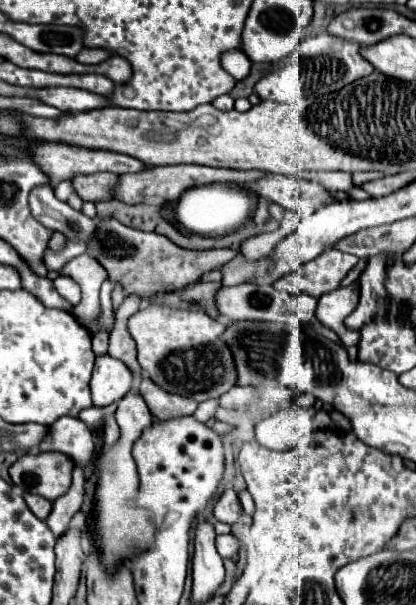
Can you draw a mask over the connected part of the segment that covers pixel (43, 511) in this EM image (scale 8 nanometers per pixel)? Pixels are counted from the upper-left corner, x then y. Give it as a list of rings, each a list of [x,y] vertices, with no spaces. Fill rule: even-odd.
[[[24,495],[24,499],[26,499],[26,503],[28,503],[28,507],[30,507],[30,511],[38,517],[38,519],[42,519],[42,521],[46,521],[46,517],[50,515],[50,509],[52,509],[52,503],[48,501],[48,499],[42,499],[42,497],[38,497],[38,495]]]

